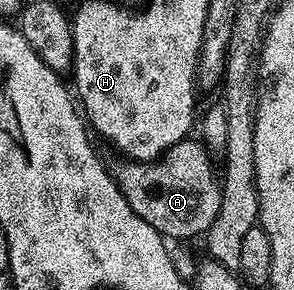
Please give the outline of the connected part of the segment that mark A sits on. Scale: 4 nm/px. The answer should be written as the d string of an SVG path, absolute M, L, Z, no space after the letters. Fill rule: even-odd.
M189 136L174 144L155 162L121 161L114 177L126 204L163 234L165 239L196 238L207 235L220 211L221 179L212 167L212 155L203 141Z

